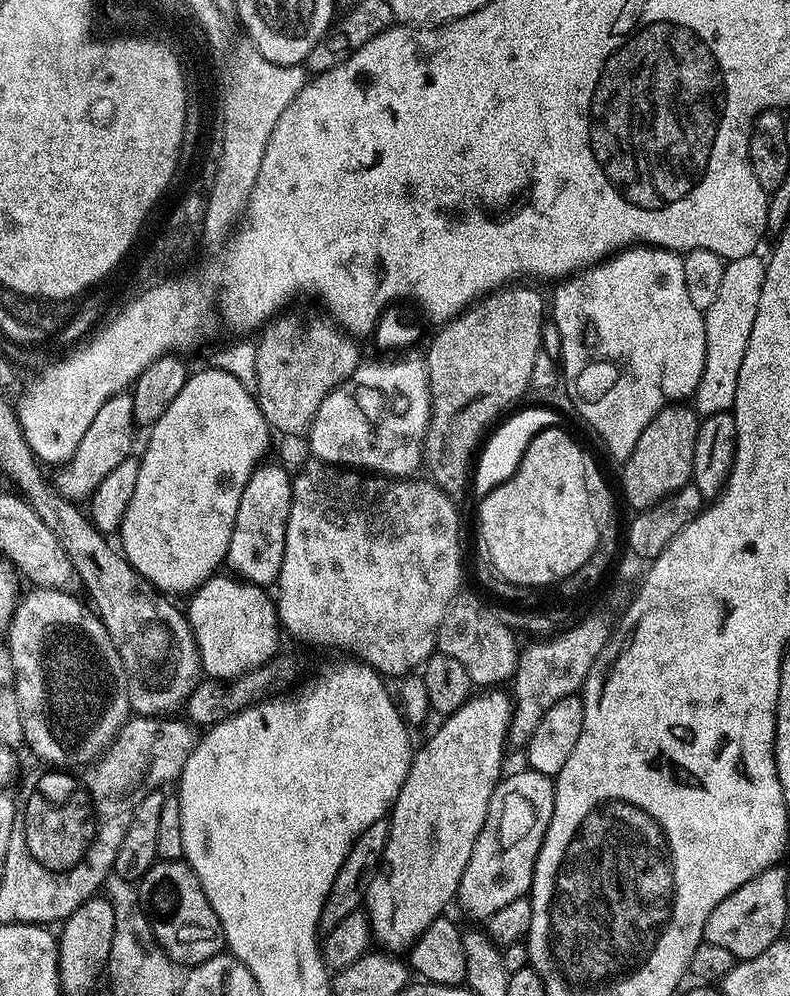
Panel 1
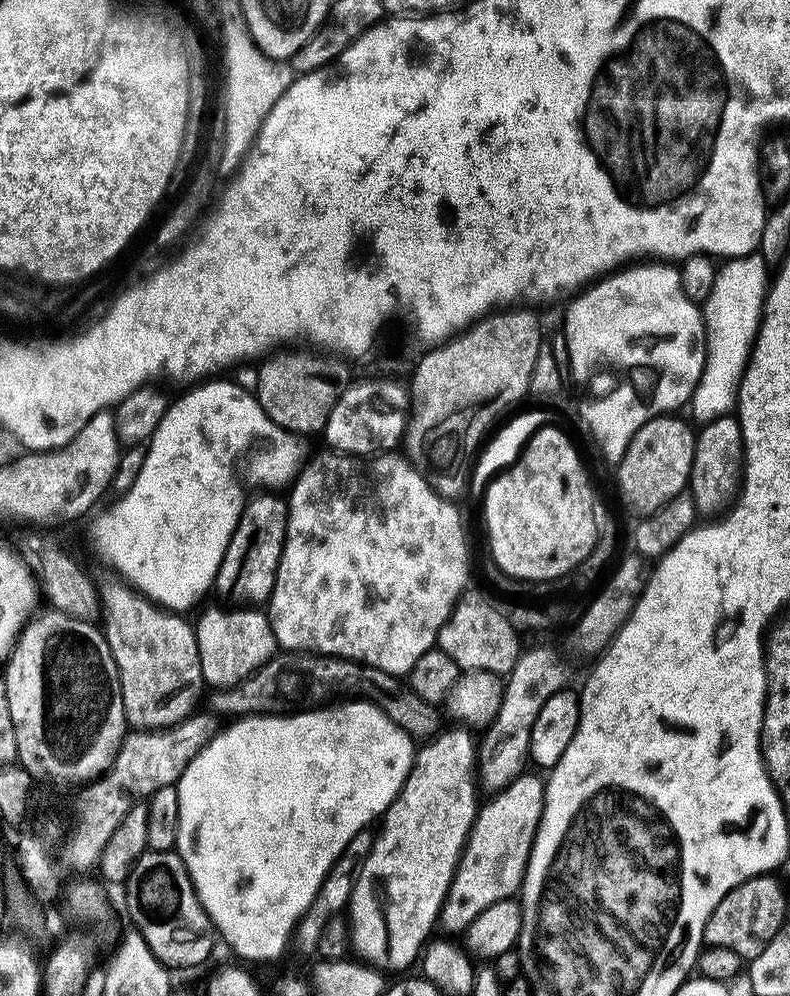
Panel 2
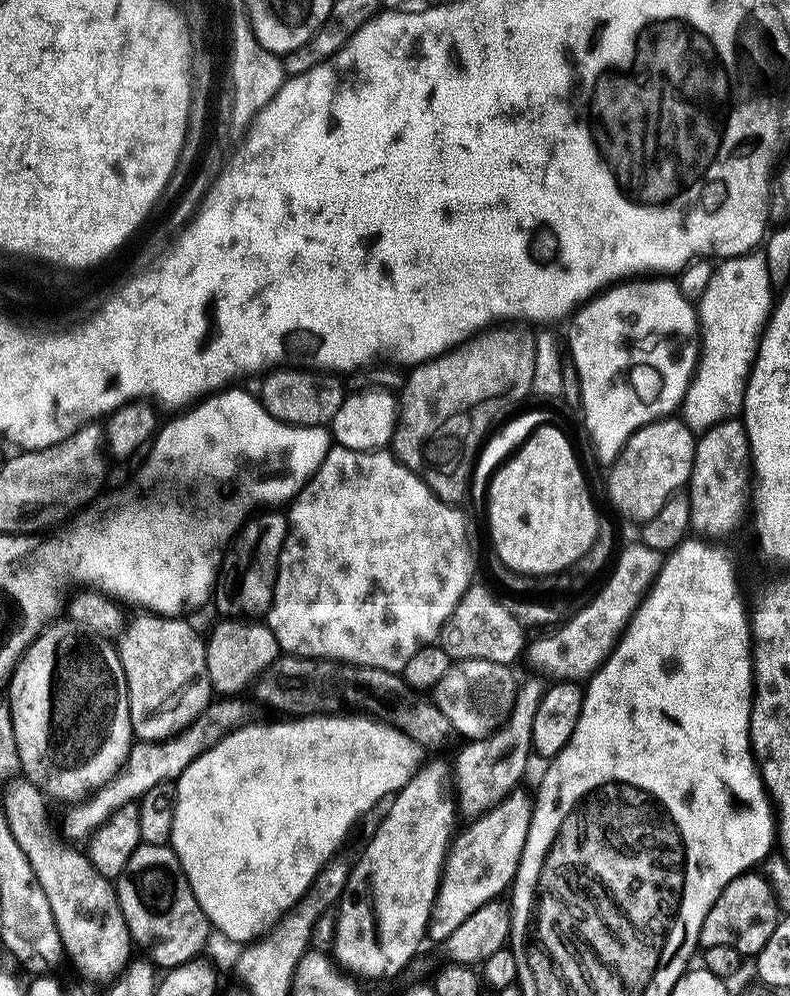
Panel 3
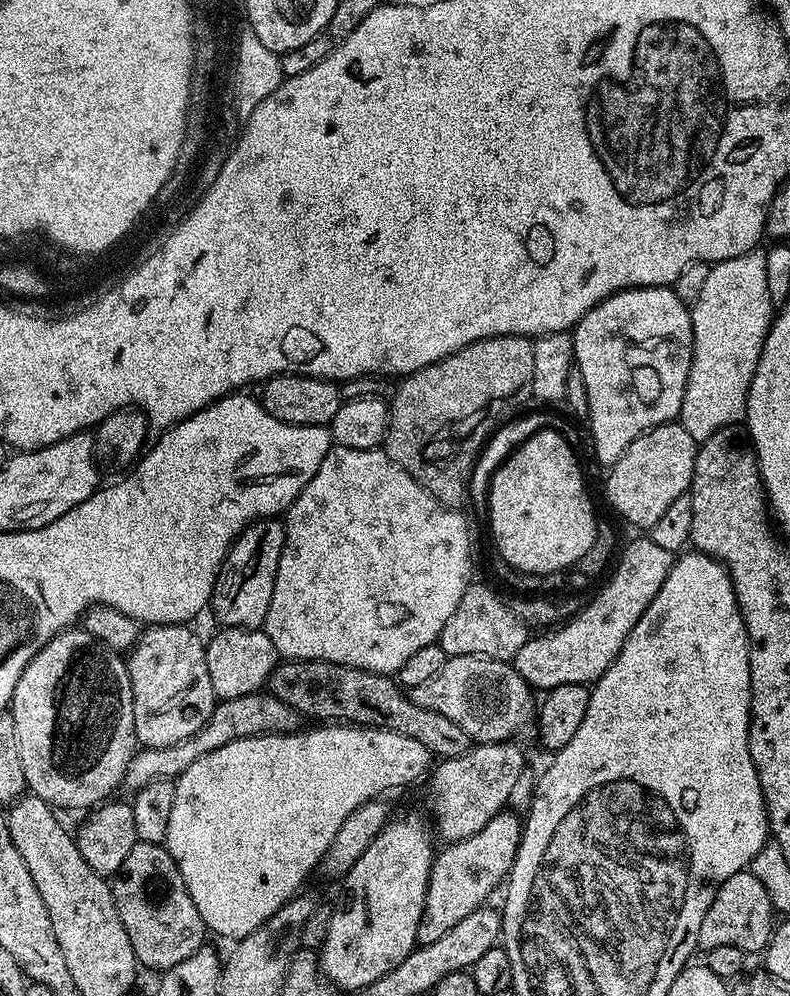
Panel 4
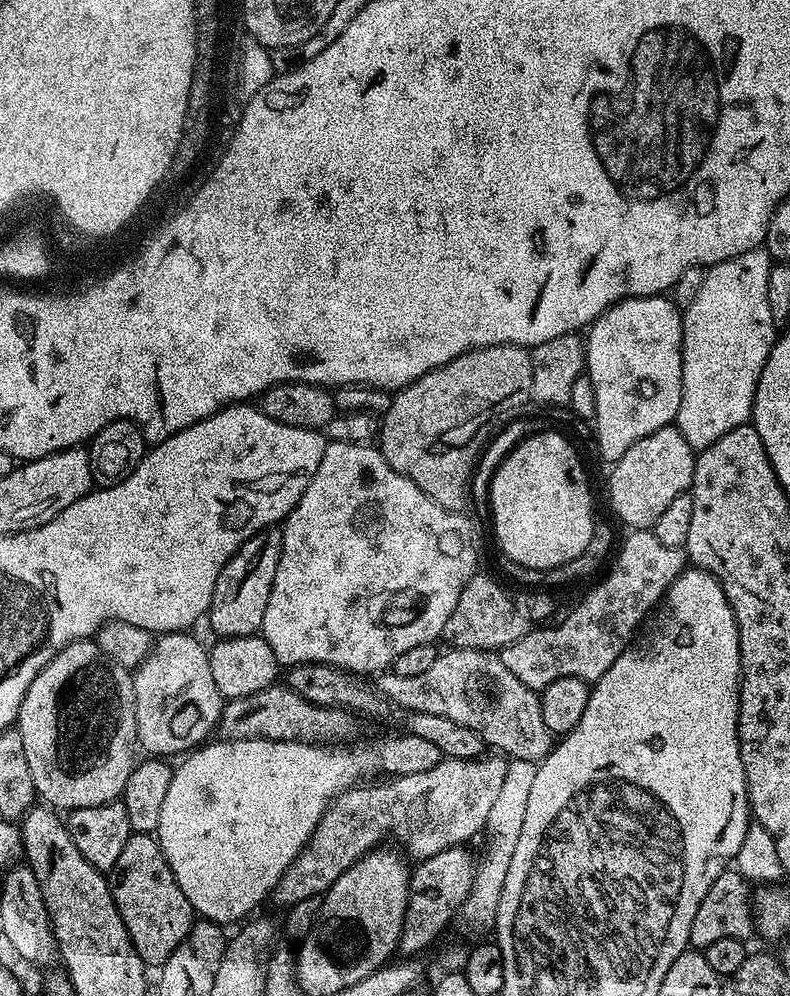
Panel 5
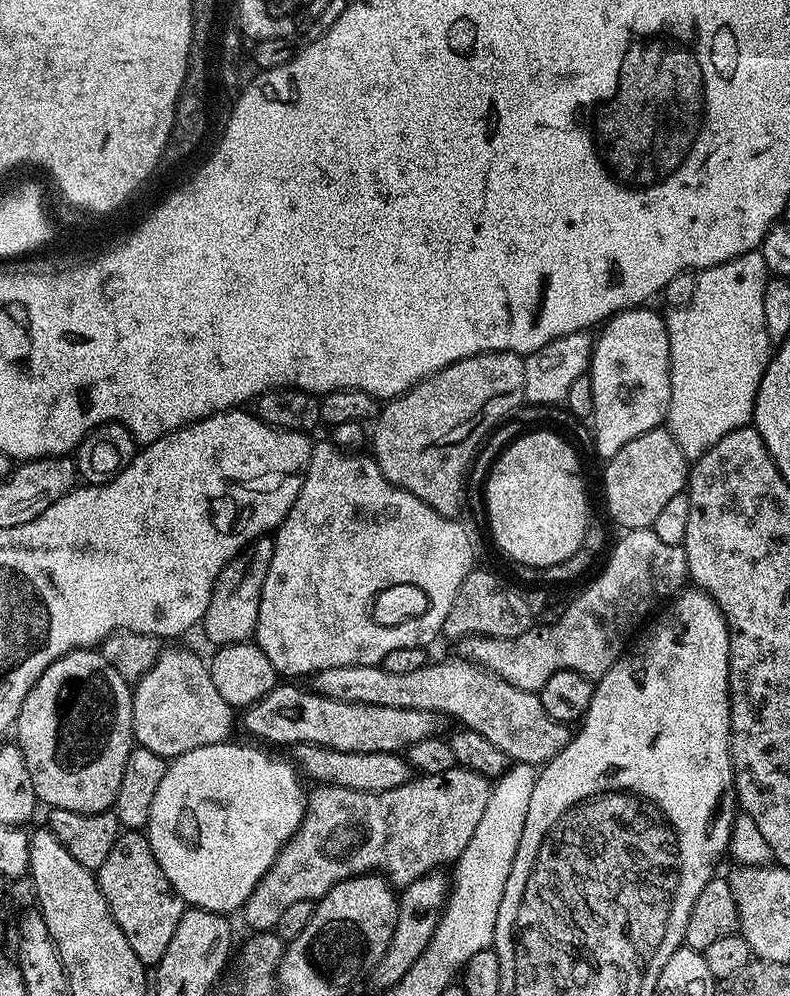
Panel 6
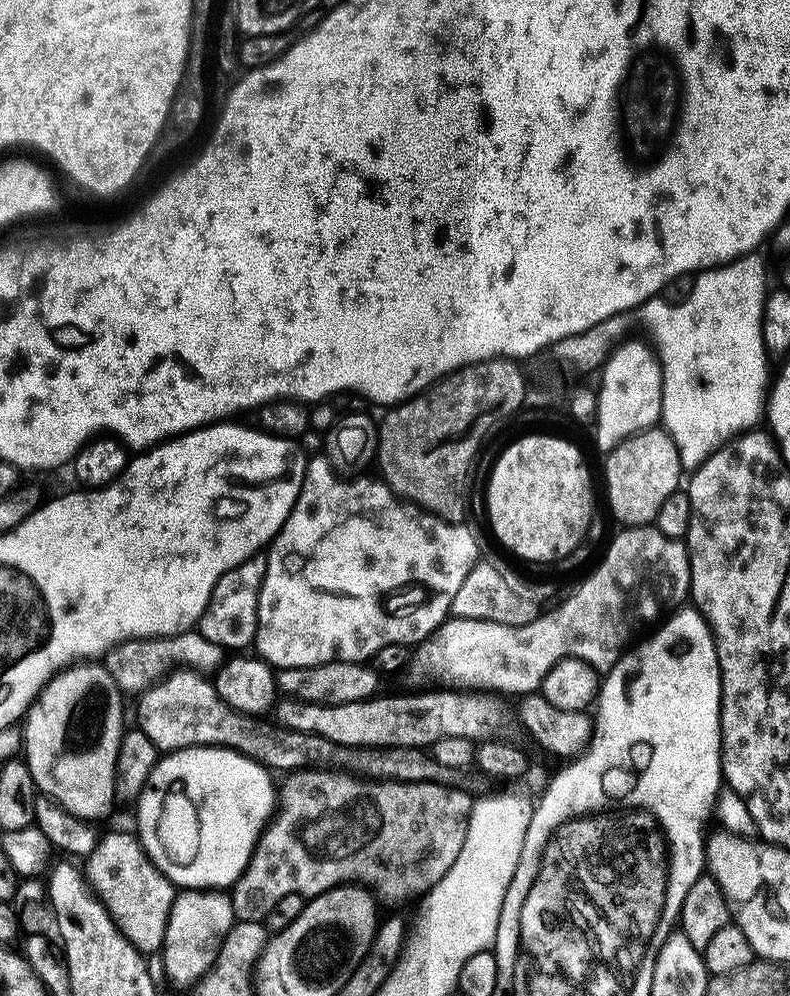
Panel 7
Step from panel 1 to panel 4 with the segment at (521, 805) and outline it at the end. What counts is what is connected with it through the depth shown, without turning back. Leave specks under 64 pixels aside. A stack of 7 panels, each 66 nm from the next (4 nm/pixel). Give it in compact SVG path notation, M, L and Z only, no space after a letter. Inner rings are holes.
M511 810L499 812L482 830L470 834L470 838L451 841L444 849L435 853L424 913L416 931L417 945L438 942L442 934L447 934L466 914L481 907L484 900L496 887L505 883L506 877L512 870L512 863L516 860L516 851L520 845L522 831L521 817L516 817Z

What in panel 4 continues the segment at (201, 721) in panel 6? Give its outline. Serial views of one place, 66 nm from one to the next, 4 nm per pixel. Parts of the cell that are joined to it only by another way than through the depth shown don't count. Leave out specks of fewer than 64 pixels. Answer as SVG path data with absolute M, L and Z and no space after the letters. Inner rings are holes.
M153 624L145 627L137 636L134 647L127 653L126 663L134 702L134 730L137 741L144 748L174 747L178 742L190 738L202 730L217 706L218 697L206 666L205 641L200 641L188 628L191 627L184 624Z

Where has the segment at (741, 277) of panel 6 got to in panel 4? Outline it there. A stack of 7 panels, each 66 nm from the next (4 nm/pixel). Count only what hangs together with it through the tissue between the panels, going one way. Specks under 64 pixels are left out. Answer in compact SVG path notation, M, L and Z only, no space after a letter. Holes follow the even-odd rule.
M759 251L745 252L729 260L713 263L708 270L702 294L698 294L692 313L692 365L688 375L688 389L684 391L678 423L688 431L690 438L703 442L724 428L743 421L748 407L750 382L756 373L758 358L764 340L774 319L774 305L770 290L766 290L766 259Z

